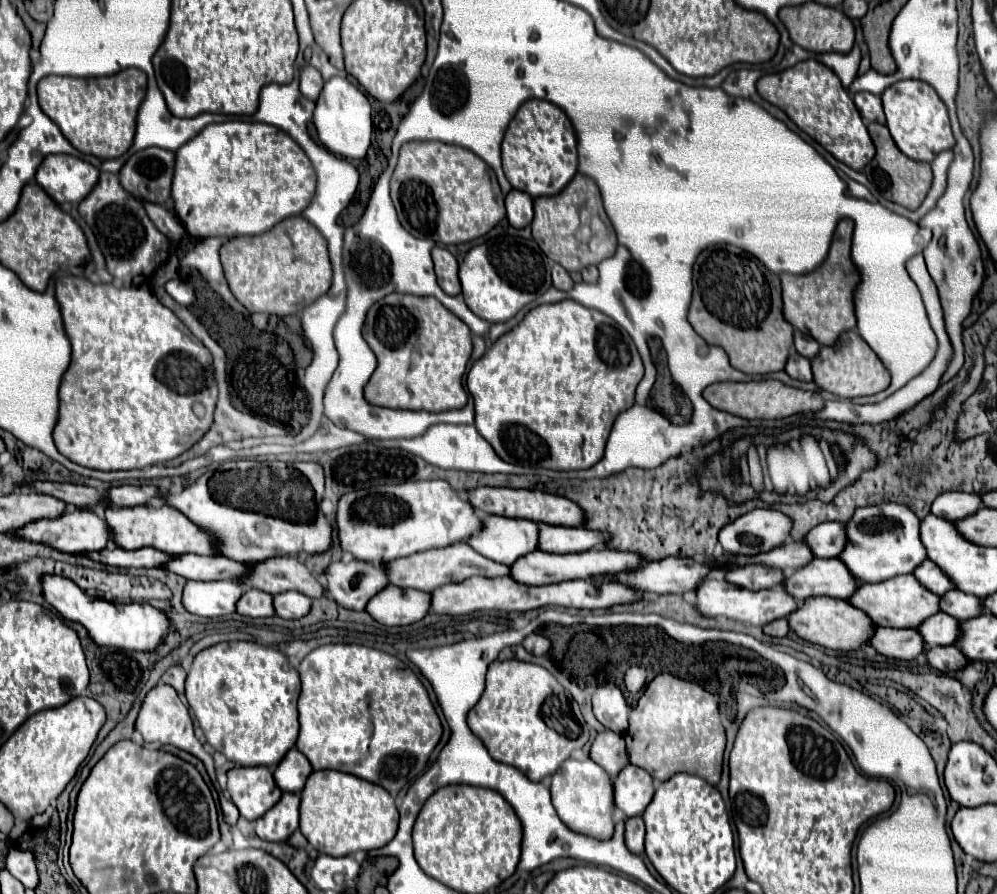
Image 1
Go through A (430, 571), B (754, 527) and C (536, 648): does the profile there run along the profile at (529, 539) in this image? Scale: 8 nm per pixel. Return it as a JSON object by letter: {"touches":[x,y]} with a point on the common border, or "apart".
{"A":{"touches":[484,555]},"B":"apart","C":"apart"}

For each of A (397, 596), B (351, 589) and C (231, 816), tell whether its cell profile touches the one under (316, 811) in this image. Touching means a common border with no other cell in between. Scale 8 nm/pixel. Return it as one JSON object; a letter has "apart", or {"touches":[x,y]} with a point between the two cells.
{"A":"apart","B":"apart","C":"apart"}

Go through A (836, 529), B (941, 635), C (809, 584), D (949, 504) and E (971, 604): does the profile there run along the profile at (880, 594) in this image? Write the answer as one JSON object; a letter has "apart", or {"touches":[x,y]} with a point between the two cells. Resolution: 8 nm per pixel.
{"A":"apart","B":{"touches":[929,617]},"C":{"touches":[854,590]},"D":"apart","E":{"touches":[940,604]}}

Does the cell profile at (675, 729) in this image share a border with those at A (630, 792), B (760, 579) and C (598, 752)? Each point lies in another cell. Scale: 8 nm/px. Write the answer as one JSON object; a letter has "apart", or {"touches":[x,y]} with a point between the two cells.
{"A":{"touches":[643,769]},"B":"apart","C":{"touches":[626,748]}}

